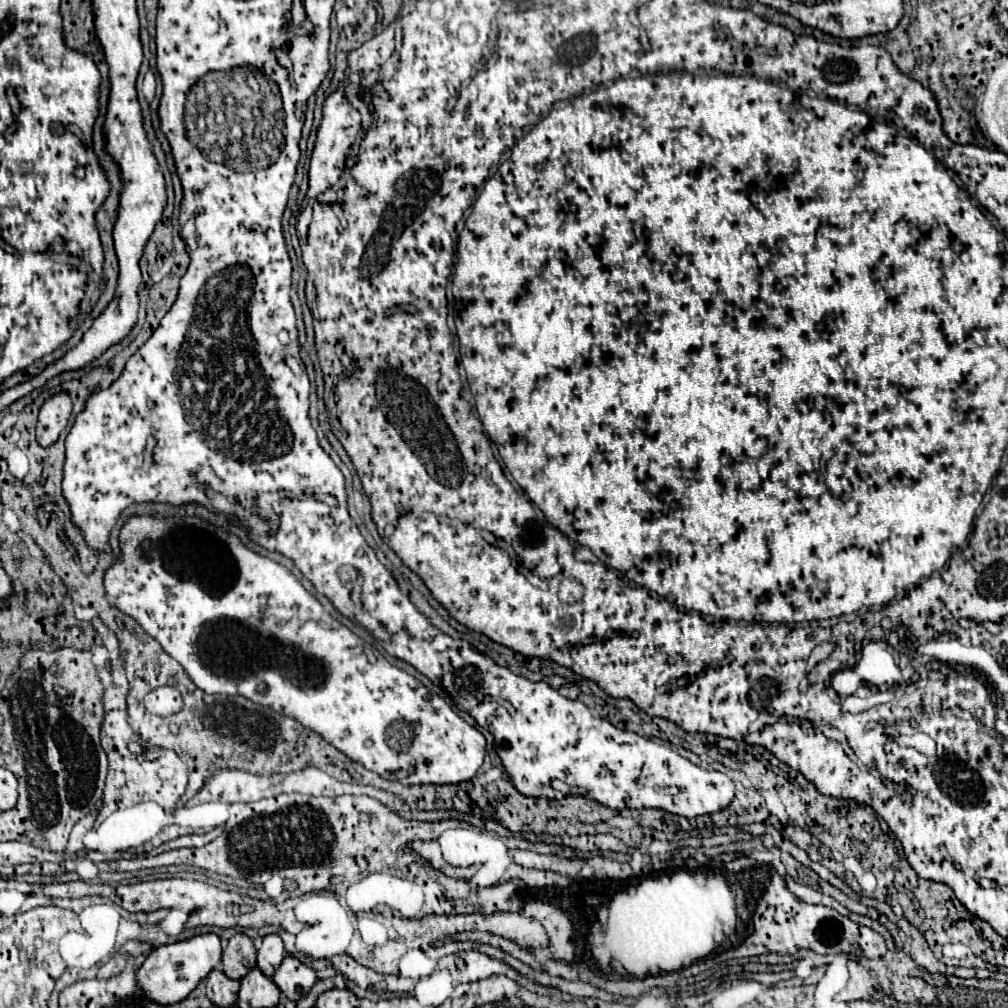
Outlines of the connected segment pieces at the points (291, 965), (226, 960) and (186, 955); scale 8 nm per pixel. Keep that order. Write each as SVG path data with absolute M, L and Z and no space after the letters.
M287 956L281 962L281 966L275 972L275 976L273 976L275 986L289 1000L301 1000L303 996L307 996L307 992L315 984L315 980L317 980L315 970L309 968L309 966L305 966L303 962L299 962L293 956Z
M235 934L223 952L223 972L233 980L241 980L255 966L257 960L253 940L245 934Z
M201 934L183 942L165 944L153 948L145 962L141 964L141 968L137 970L139 988L143 988L143 992L147 992L147 998L155 1000L155 1004L179 1004L179 1000L185 1000L219 962L221 940L215 934Z

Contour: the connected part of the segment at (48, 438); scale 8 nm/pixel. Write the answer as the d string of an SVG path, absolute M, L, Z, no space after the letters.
M57 392L43 402L37 422L37 442L41 446L51 446L59 438L61 430L67 426L71 408L73 404L67 392Z

